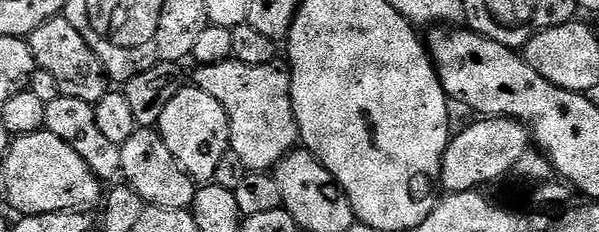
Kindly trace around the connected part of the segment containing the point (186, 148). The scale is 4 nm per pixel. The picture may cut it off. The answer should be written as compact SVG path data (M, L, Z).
M195 87L182 88L174 99L170 99L166 111L162 111L158 132L166 147L170 147L170 155L178 159L178 163L197 183L208 183L215 178L218 163L230 147L228 116L222 103L218 103L214 95L206 95L206 91Z

